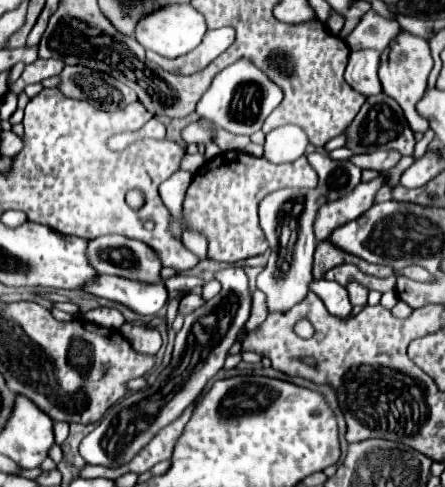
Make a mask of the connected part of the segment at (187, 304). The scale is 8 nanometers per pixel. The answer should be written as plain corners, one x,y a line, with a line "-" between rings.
187,294
183,300
181,300
181,312
191,312
191,310
195,310
195,308
199,308
201,304
203,304
205,300
203,300
203,296
199,296
199,294

